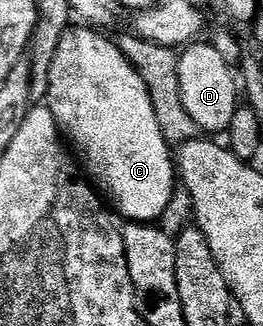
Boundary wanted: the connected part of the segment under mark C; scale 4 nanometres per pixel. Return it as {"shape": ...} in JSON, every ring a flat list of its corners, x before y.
{"shape":[[90,26,67,28,59,39,51,59,51,68,47,71,45,104,51,109,53,118,59,123,60,133,73,149,82,171,89,177,100,197,116,213,119,211,124,221,150,224,158,221,158,216,171,204,175,184,177,188,177,164,173,159,173,148,171,152,163,137,163,128,159,125,151,92,146,82,139,77,140,69,131,64,118,49,116,41,107,36,110,35]]}

